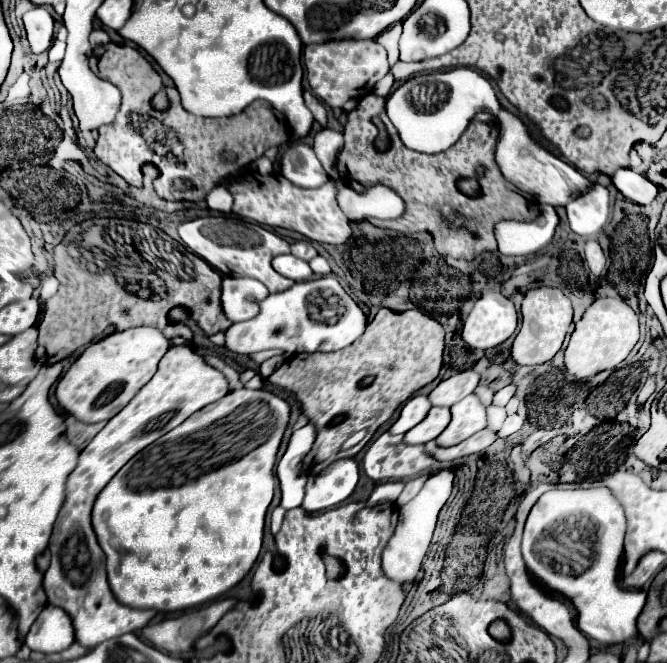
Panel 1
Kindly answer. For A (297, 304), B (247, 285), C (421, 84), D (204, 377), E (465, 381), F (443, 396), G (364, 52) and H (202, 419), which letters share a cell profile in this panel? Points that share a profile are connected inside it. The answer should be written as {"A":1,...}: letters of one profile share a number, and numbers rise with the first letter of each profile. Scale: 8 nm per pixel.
{"A":1,"B":2,"C":3,"D":4,"E":5,"F":5,"G":6,"H":7}

